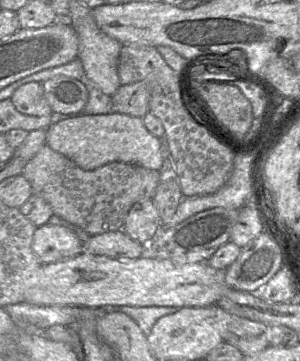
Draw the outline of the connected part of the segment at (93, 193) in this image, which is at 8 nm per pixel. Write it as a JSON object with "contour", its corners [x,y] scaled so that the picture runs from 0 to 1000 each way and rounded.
{"contour":[[[153,399],[87,452],[67,485],[100,507],[107,537],[167,565],[180,596],[303,654],[410,637],[437,573],[470,554],[510,551],[533,493],[530,474],[410,449],[287,474]]]}

